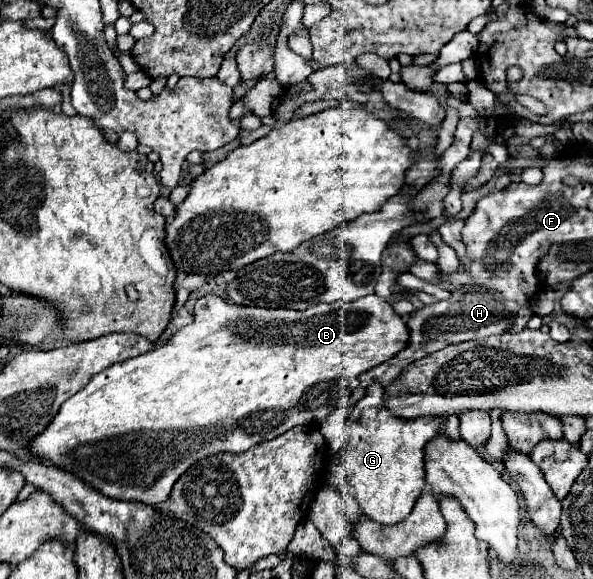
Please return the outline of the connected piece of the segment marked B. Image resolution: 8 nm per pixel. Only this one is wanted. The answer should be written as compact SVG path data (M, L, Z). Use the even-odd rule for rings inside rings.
M205 295L195 303L195 321L191 325L185 325L179 331L175 331L175 335L171 335L157 349L147 351L139 357L127 359L123 363L115 363L115 365L111 365L111 369L101 371L99 375L95 375L81 391L77 391L73 397L69 397L61 405L55 419L49 423L49 427L41 435L37 435L33 439L29 449L31 449L31 453L47 459L49 465L55 465L55 467L61 467L61 469L73 473L75 477L79 477L81 481L85 481L87 485L91 485L93 489L97 489L99 493L103 493L111 499L135 501L135 503L145 503L149 507L155 507L155 505L169 499L173 483L179 479L179 475L183 475L199 459L203 459L211 453L219 453L219 451L241 453L241 451L247 451L249 447L253 447L261 441L279 437L281 433L289 431L295 425L319 423L335 407L345 405L347 397L351 395L351 391L359 383L359 379L357 379L359 373L363 373L363 371L367 371L367 369L371 369L371 367L375 367L383 361L389 361L405 345L407 345L407 323L403 321L401 315L397 315L393 311L391 303L387 303L385 299L381 299L377 295L367 295L367 297L351 301L351 303L347 303L347 301L317 303L315 307L307 307L307 311L243 307L243 305L229 303L229 301L225 301L217 295Z

